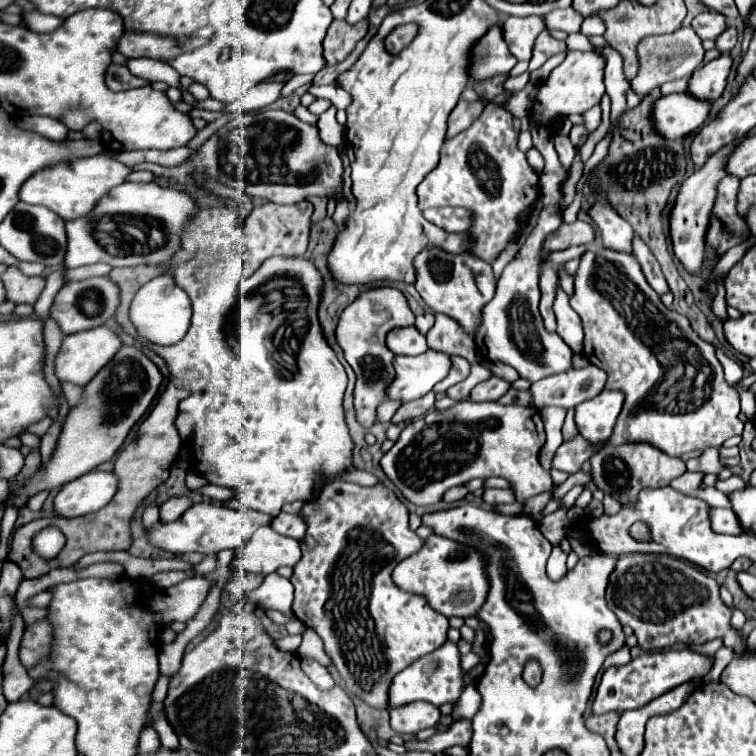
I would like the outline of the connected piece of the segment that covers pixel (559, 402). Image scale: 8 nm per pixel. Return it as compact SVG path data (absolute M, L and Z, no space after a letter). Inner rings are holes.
M597 366L571 368L567 372L543 378L533 382L529 392L537 408L561 406L565 410L575 408L577 404L597 396L607 382L607 374Z

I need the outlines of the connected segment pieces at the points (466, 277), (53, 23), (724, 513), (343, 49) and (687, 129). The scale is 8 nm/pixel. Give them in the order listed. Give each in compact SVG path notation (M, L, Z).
M429 248L417 256L415 268L417 268L415 288L421 294L421 298L425 300L425 304L433 312L455 318L455 322L459 322L463 326L463 330L467 330L467 334L471 334L475 338L483 306L495 294L497 280L493 278L491 264L483 262L479 256L475 256L471 252L455 256L455 254L437 250L437 248Z
M37 10L23 12L23 20L27 22L27 26L33 32L53 32L63 24L63 20L59 16L47 16L47 14L41 14Z
M725 508L711 510L711 526L715 532L721 534L745 534L743 526L739 526L739 520L735 518L735 512Z
M335 20L325 36L323 42L323 58L327 66L335 66L343 62L355 44L367 34L369 30L369 20L361 20L357 24L349 24L347 20Z
M691 94L661 96L651 106L651 124L667 140L683 138L703 126L709 114L709 102L699 102Z

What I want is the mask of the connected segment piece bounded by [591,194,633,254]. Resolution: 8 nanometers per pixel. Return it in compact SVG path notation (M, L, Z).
M597 194L597 204L591 208L591 218L601 230L603 246L617 252L631 254L631 242L633 242L633 230L631 226L607 204L603 194Z

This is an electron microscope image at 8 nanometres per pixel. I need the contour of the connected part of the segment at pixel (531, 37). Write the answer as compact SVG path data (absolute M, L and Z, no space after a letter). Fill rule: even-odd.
M509 16L503 22L503 38L517 60L529 60L537 34L545 28L541 16Z

